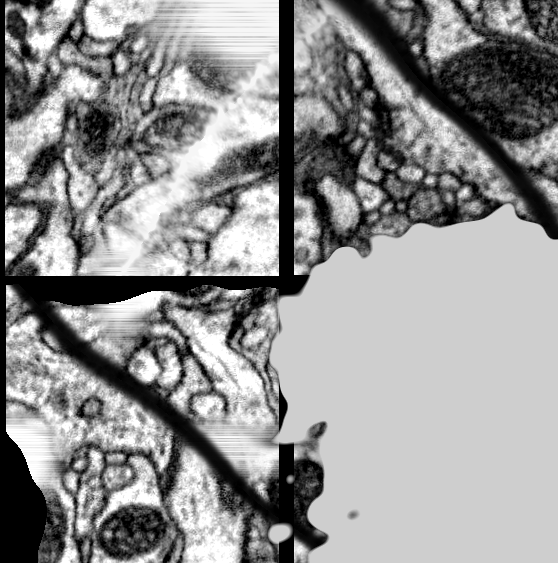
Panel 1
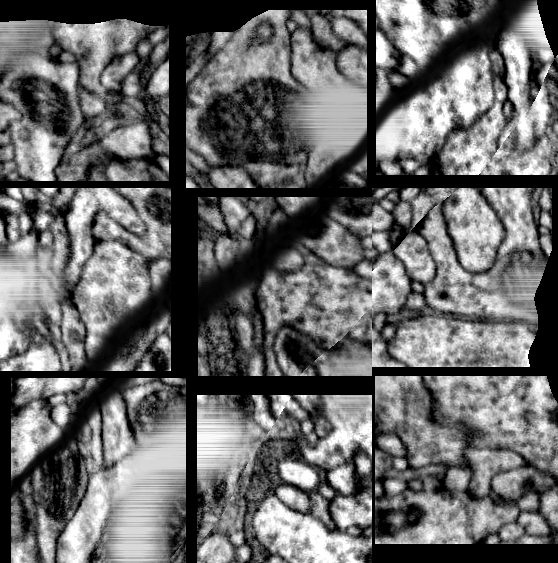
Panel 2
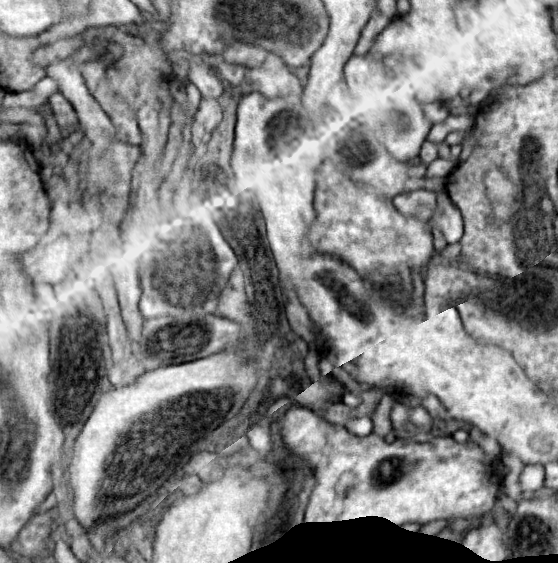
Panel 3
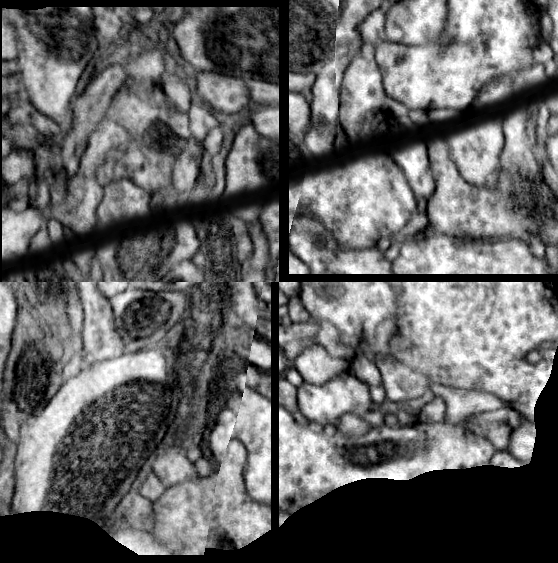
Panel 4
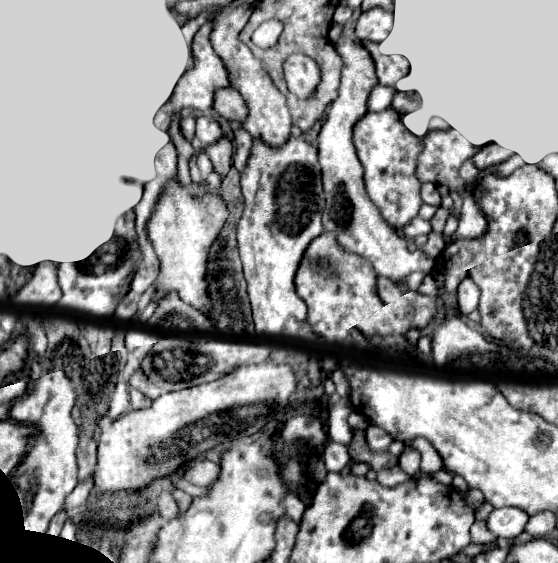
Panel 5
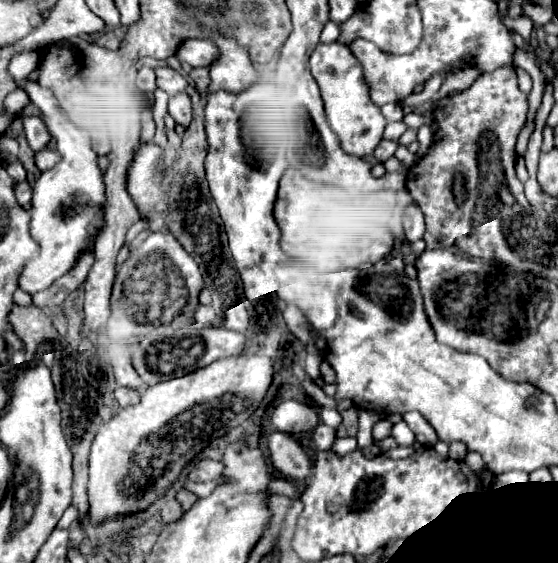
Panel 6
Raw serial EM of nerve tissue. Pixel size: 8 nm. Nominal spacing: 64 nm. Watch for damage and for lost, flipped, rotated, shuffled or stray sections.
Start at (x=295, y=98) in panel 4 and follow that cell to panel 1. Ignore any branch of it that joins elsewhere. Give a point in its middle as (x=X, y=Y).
(x=248, y=411)

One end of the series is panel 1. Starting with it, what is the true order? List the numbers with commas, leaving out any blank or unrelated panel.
1, 5, 6, 3, 2, 4

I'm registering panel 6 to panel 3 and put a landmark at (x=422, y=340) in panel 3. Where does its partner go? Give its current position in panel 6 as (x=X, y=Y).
(x=397, y=355)

